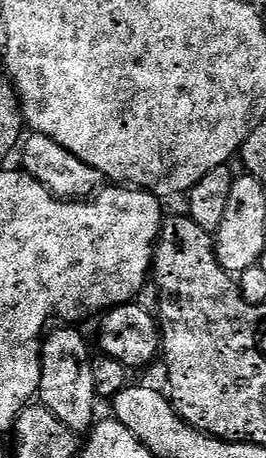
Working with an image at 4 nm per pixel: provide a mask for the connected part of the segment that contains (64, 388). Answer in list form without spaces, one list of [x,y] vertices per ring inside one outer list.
[[[78,328],[58,329],[62,330],[51,329],[42,343],[42,371],[37,397],[41,405],[47,406],[56,416],[56,420],[60,420],[68,429],[82,436],[93,427],[96,421],[92,353],[90,354],[90,346]]]

